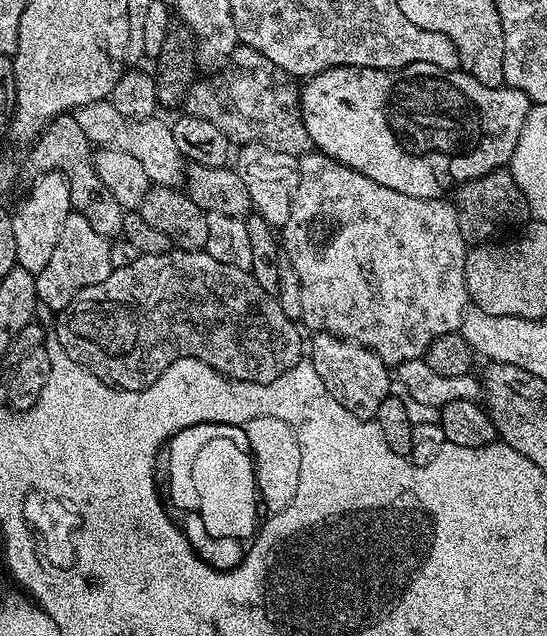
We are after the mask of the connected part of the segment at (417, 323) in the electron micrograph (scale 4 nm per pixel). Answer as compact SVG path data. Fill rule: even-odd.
M310 150L300 157L297 165L299 182L291 202L291 218L287 218L279 236L283 241L284 255L291 258L291 266L295 266L295 274L299 274L299 282L303 290L303 314L301 320L306 329L314 328L314 333L339 336L342 340L353 340L364 348L372 348L385 364L396 366L405 360L420 360L426 350L439 338L439 334L447 334L460 329L461 319L470 303L467 282L465 281L465 253L467 241L457 221L457 205L448 199L432 196L431 198L415 198L411 194L399 194L399 190L391 190L387 186L379 186L371 178L359 174L346 164L323 156L316 150Z

